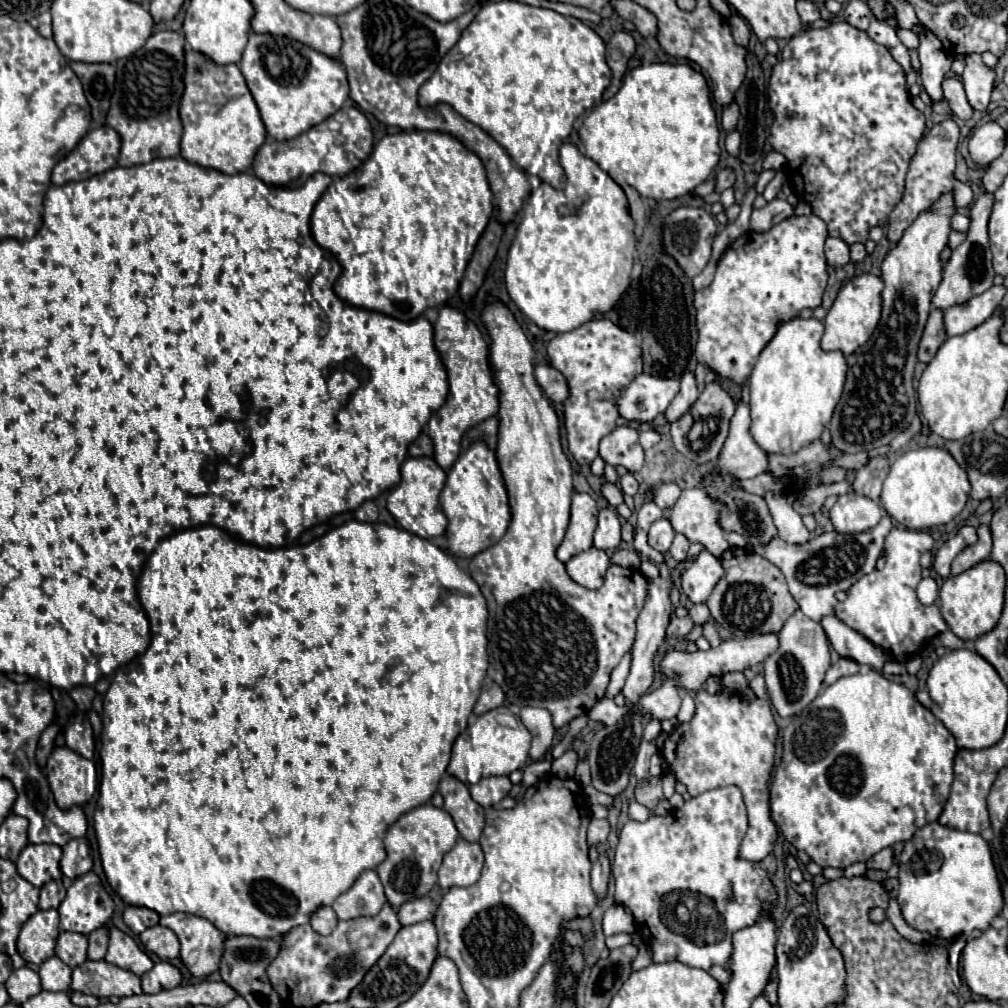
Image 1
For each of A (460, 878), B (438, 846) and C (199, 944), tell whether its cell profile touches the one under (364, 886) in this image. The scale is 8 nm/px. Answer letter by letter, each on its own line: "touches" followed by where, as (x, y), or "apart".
A: apart
B: touches (382, 885)
C: apart

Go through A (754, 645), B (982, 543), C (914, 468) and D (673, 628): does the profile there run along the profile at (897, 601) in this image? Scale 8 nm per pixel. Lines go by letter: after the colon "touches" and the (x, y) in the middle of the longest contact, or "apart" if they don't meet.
A: apart
B: apart
C: touches (912, 529)
D: apart

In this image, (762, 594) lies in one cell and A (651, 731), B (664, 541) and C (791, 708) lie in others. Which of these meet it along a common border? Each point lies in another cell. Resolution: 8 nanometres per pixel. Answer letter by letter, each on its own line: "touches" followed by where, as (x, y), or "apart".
A: apart
B: apart
C: touches (787, 619)

